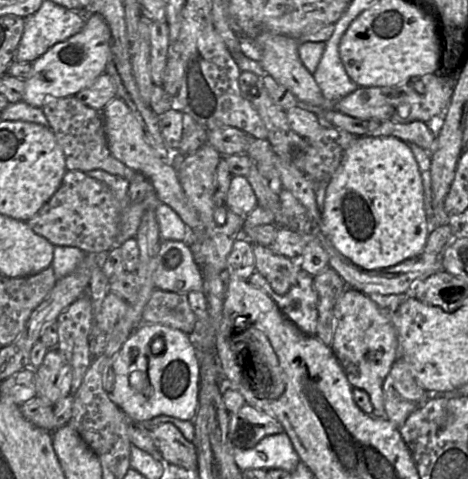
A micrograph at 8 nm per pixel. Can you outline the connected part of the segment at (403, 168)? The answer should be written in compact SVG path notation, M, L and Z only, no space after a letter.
M357 137L328 182L321 217L324 234L334 247L364 270L384 269L419 256L429 225L422 177L408 144L396 137Z

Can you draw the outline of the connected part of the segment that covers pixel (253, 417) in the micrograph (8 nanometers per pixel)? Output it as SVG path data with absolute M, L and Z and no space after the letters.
M249 404L229 413L228 436L235 448L251 449L264 437L282 432L284 428L276 418Z

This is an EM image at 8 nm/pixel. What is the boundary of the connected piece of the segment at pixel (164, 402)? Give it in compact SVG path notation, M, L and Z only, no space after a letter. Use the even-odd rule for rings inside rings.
M143 323L125 341L113 362L115 381L110 399L129 418L146 422L159 415L193 421L199 402L200 375L198 353L189 335L170 326Z

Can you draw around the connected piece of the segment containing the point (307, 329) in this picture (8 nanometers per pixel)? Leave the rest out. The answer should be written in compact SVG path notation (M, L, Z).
M257 270L248 281L255 288L265 292L279 307L283 315L301 332L315 336L318 323L318 294L313 278L305 270L298 273L296 283L284 294L277 294L267 279Z

